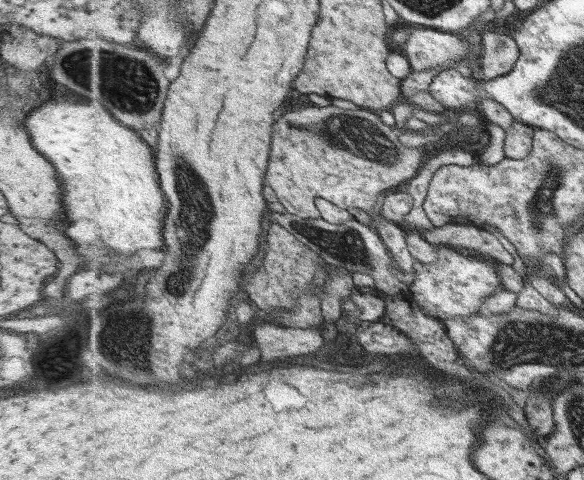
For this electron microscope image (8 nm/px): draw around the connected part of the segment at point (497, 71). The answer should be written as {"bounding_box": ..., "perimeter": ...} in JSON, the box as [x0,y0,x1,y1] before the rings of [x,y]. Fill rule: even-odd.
{"bounding_box":[480,29,521,79],"perimeter":[[[494,29],[483,31],[480,66],[486,78],[496,79],[508,75],[520,59],[521,49],[511,35],[495,33]]]}

